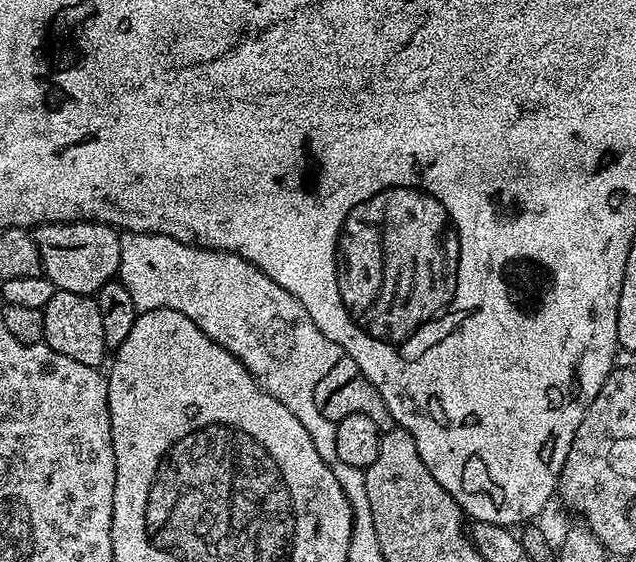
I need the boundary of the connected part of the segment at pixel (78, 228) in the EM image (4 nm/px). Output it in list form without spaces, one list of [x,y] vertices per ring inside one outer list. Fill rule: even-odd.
[[[48,222],[33,234],[39,255],[43,261],[43,274],[54,284],[56,290],[98,295],[99,289],[118,275],[121,264],[120,231],[104,222]]]

